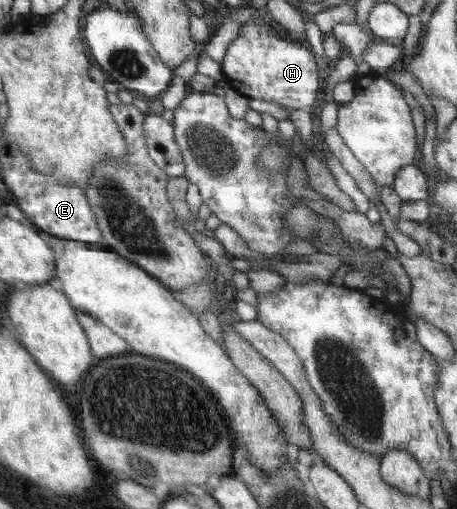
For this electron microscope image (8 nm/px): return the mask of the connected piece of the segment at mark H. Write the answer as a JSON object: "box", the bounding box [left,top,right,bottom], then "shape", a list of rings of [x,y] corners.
{"box":[220,24,319,110],"shape":[[[241,24],[237,37],[227,47],[220,64],[229,86],[251,99],[311,110],[319,93],[317,61],[312,50],[301,46],[300,42],[275,34],[267,26]]]}

